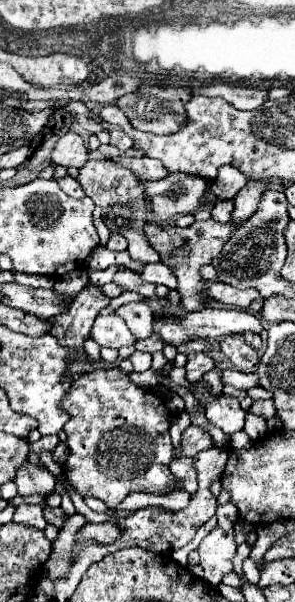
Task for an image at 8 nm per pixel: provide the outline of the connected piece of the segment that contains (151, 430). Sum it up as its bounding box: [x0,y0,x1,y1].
[61,369,175,509]

